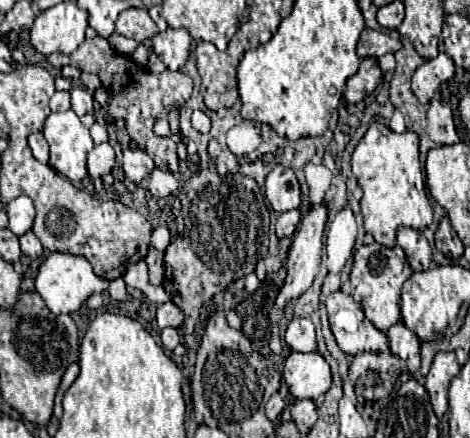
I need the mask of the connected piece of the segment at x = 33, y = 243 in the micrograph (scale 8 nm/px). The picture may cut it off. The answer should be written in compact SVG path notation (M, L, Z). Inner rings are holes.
M28 230L26 234L20 236L20 246L22 246L22 252L28 254L30 258L36 258L36 256L42 254L42 244L40 244L40 240L34 236L32 230Z

